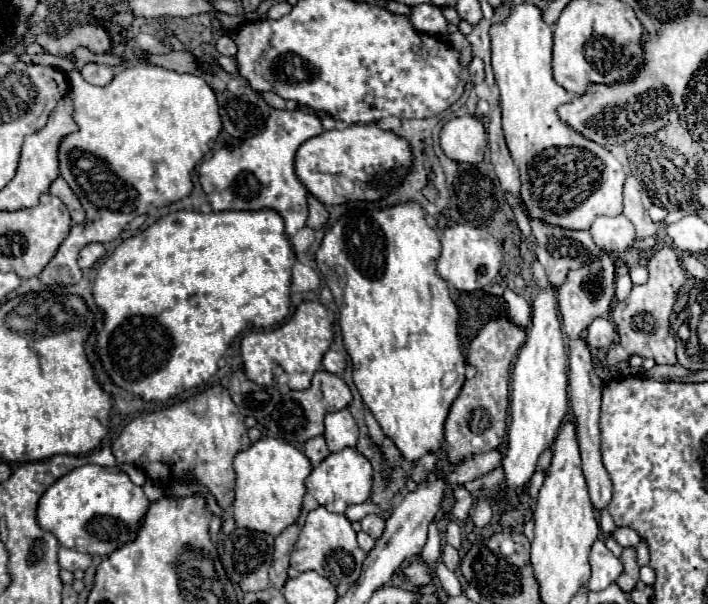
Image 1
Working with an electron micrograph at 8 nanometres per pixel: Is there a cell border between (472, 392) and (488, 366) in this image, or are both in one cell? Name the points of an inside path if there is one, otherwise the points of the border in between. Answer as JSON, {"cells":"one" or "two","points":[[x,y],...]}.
{"cells":"one","points":[[483,381]]}

